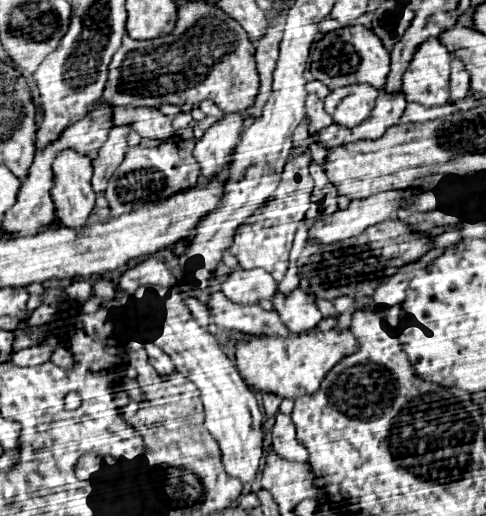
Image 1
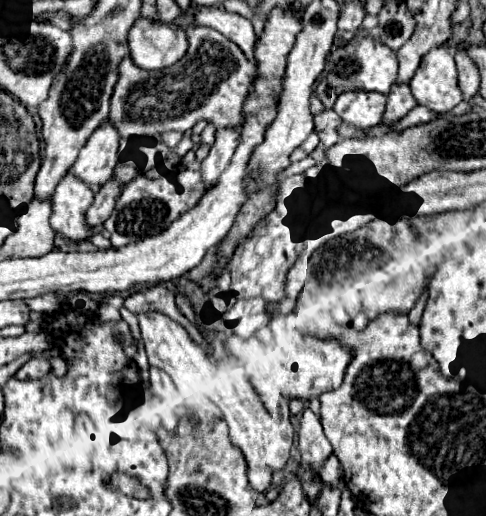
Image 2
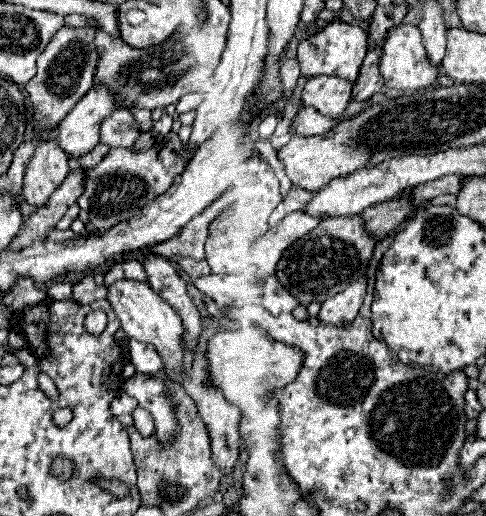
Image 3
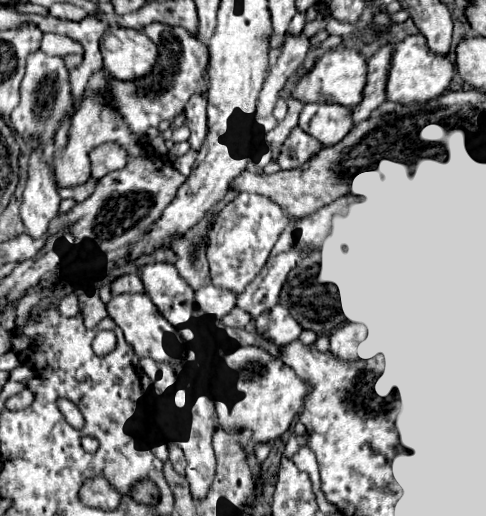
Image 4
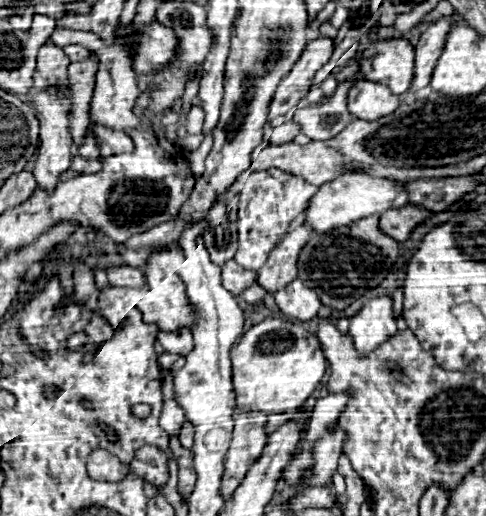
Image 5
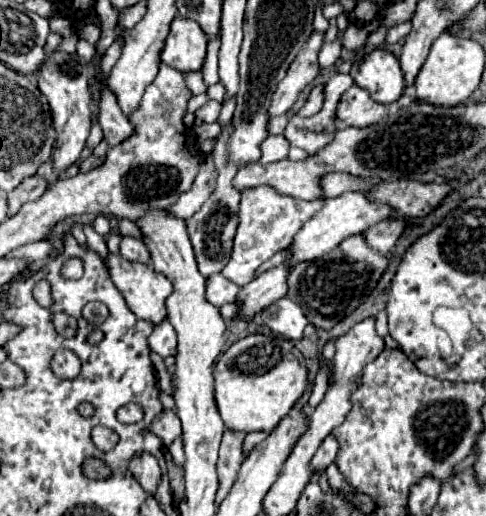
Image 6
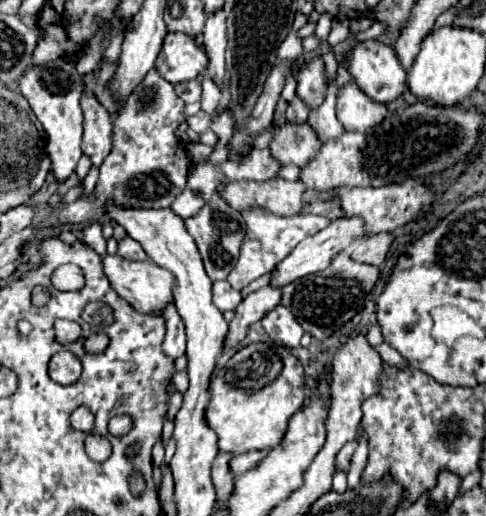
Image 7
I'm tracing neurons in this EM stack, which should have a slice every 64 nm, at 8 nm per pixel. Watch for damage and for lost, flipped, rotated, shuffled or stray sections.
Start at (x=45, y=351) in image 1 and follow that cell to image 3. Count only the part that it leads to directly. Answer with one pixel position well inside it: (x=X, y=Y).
(x=9, y=376)

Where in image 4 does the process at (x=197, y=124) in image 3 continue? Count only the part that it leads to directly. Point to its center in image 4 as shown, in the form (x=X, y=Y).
(x=196, y=111)

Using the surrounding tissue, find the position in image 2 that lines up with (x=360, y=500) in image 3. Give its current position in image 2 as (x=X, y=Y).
(x=401, y=507)

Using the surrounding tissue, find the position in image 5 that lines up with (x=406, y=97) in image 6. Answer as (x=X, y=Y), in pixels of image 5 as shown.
(x=422, y=90)

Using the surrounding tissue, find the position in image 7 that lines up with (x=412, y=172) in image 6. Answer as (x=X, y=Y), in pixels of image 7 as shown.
(x=413, y=179)

